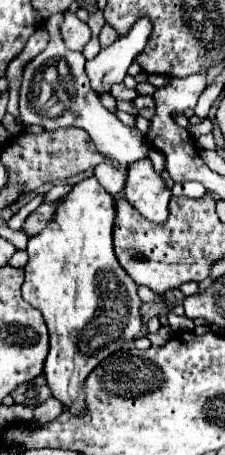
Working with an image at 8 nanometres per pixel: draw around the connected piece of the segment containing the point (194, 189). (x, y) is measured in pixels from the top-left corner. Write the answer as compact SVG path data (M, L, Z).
M176 183L172 187L172 193L174 195L186 195L186 197L192 197L192 199L200 199L202 195L206 195L206 189L198 183Z

